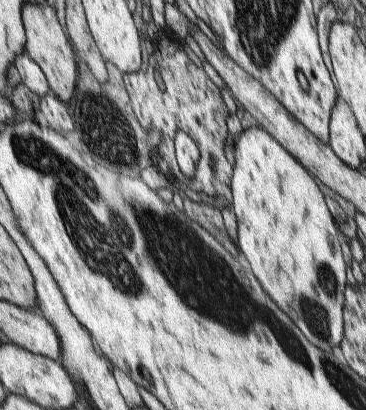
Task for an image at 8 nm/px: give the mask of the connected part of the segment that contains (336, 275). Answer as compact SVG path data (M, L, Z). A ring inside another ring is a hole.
M259 126L243 130L235 141L235 165L231 177L233 201L231 208L236 215L237 245L249 261L253 273L265 285L265 293L293 313L301 333L325 353L341 345L344 336L343 291L345 291L345 263L341 257L341 237L333 225L331 213L323 201L313 177L297 163L268 132Z

